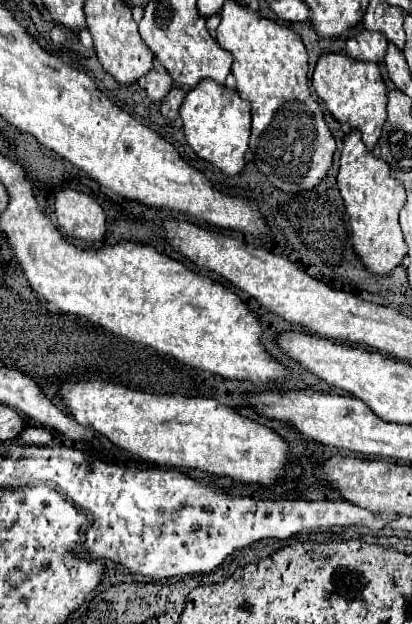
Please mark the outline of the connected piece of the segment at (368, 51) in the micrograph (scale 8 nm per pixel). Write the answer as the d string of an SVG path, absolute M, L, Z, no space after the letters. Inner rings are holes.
M361 30L345 42L345 54L355 62L383 62L387 40L379 32Z

